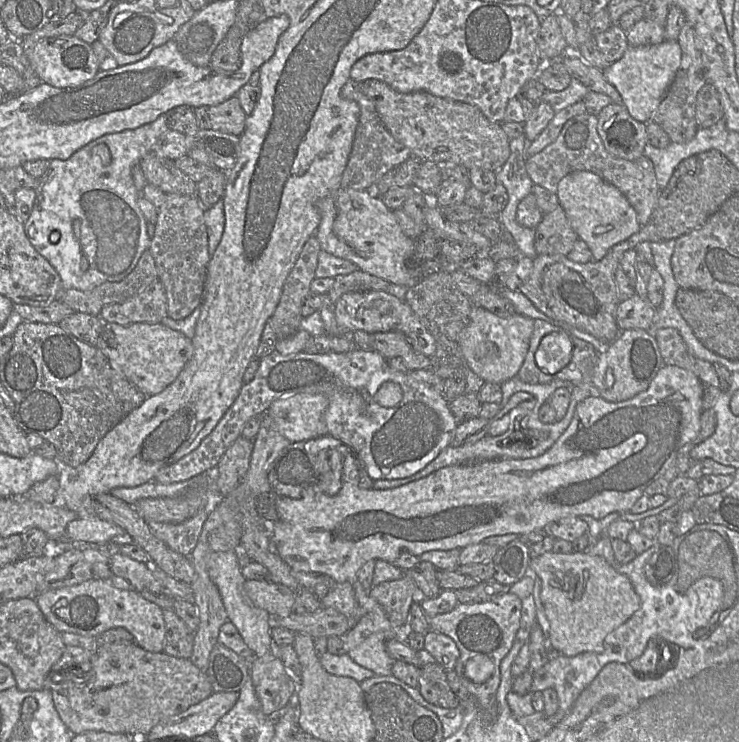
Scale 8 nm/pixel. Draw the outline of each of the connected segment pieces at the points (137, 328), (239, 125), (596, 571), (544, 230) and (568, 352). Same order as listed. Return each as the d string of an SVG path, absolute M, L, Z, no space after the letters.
M104 322L97 348L111 365L146 396L162 392L181 373L193 354L192 340L162 323L120 325Z
M237 96L207 108L211 129L240 136L245 129L247 115Z
M546 552L530 560L529 568L541 580L540 598L549 620L551 647L558 653L573 657L583 652L603 651L605 637L626 622L641 606L641 600L626 575L617 572L605 558L584 552Z
M559 205L552 212L543 214L535 228L534 246L539 254L561 254L566 256L579 237L572 229L564 209Z
M565 330L545 335L535 353L537 366L547 374L554 374L571 360L573 345Z

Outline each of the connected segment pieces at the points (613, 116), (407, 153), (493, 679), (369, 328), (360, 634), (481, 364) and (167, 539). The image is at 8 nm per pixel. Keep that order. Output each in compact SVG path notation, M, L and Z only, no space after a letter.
M610 103L597 117L599 136L610 154L626 160L644 155L646 123L635 120L623 104Z
M349 79L341 89L341 96L356 101L360 106L360 118L354 136L347 166L341 177L341 187L353 190L372 190L375 183L395 166L412 157L411 150L398 142L383 124L372 100L357 89L357 83Z
M508 592L487 602L473 604L459 602L452 611L429 618L430 629L449 636L459 648L460 656L456 662L455 671L462 684L480 704L479 718L482 724L494 724L498 718L497 690L501 681L500 664L513 646L520 627L521 609L520 598L516 594Z
M365 291L344 293L335 302L335 320L340 333L351 334L357 330L367 333L400 331L409 340L413 348L427 356L432 357L436 350L435 339L422 324L418 316L405 300L386 291Z
M664 364L652 379L649 387L628 400L609 402L598 395L591 395L579 402L568 428L552 447L540 456L527 459L495 459L446 466L432 472L426 477L389 489L361 489L345 482L341 490L335 495L326 495L324 492L321 492L317 494L306 494L300 499L278 496L275 503L278 519L274 523L273 534L269 543L269 551L275 552L293 571L320 573L330 577L336 583L349 582L352 584L356 600L362 609L362 616L355 626L350 628L343 636L345 653L360 666L371 670L375 676L392 675L391 668L394 660L390 658L386 651L386 643L395 637L402 636L403 630L391 624L382 606L371 597L369 591L366 591L358 582L358 570L365 562L369 560L384 560L393 563L403 553L420 556L424 552L432 550L462 549L471 544L478 544L484 539L496 535L514 533L521 536L534 530L546 529L548 524L564 517L588 515L595 519L602 519L612 512L630 512L635 502L645 494L646 488L662 477L667 469L675 464L677 457L681 453L681 448L699 435L701 430L700 417L703 411L702 402L703 386L699 378L693 372L684 368Z
M472 305L469 322L458 336L458 343L470 369L483 381L502 385L517 376L527 354L534 319L522 314L500 317Z
M198 512L195 516L180 523L147 522L151 533L164 542L170 549L184 556L190 556L197 545L203 525L207 519L206 512Z

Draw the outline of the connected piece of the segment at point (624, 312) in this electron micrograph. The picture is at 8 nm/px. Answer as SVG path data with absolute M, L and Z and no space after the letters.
M634 294L631 298L620 302L616 311L616 323L621 331L628 329L651 330L656 308L648 299Z

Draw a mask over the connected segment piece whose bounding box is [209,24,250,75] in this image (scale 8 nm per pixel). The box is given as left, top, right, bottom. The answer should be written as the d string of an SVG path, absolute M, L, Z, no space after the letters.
M233 24L212 53L209 66L223 75L234 74L241 66L241 42L249 30Z

